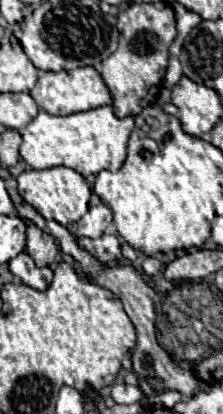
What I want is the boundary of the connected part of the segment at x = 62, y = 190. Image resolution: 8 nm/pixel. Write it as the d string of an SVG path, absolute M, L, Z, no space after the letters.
M56 166L46 170L26 170L18 178L18 192L20 196L34 206L46 220L56 220L62 226L70 226L78 222L86 212L92 192L82 174L72 168Z

